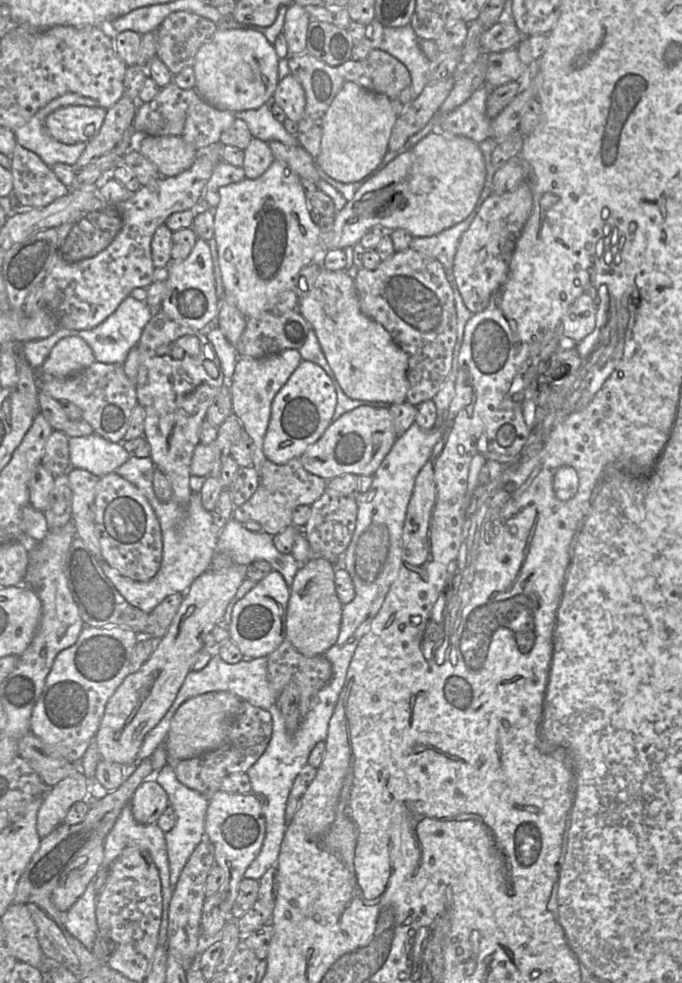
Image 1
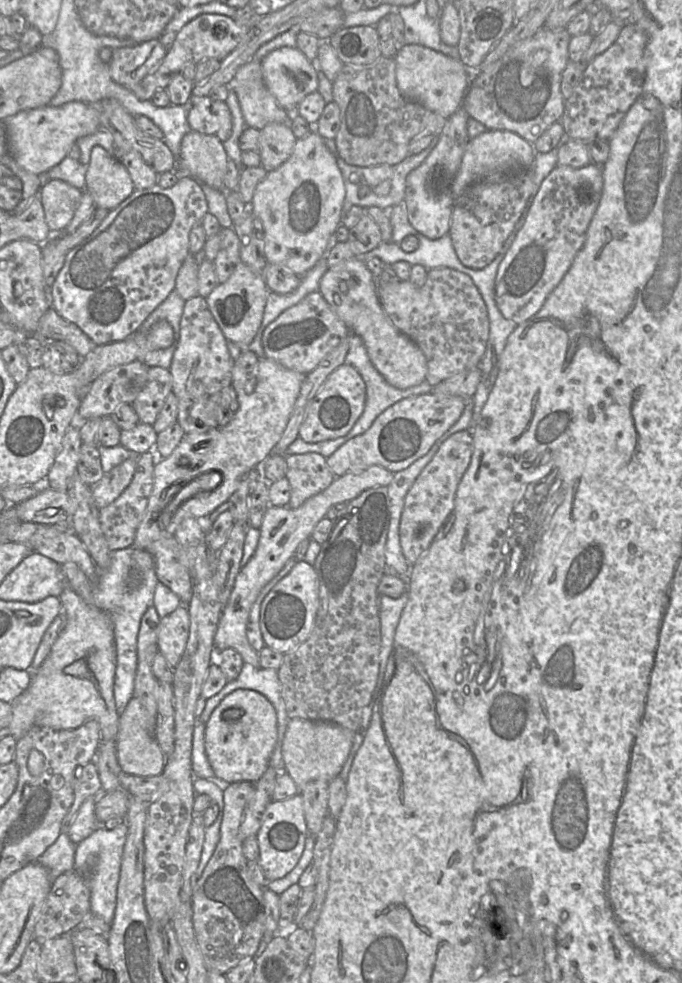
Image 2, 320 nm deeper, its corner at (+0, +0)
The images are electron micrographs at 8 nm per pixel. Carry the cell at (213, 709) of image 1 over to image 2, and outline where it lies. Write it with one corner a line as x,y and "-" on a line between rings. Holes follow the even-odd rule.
237,689
228,694
205,722
205,752
216,778
228,783
257,782
272,755
277,738
277,717
261,693

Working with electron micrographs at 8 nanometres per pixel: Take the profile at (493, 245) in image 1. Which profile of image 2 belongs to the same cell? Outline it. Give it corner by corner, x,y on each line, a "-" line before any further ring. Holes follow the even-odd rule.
596,164
580,168
556,166
541,182
523,217
521,227
498,266
495,278
495,301
506,319
516,324
530,319
542,308
547,297
564,278
585,244
589,225
601,200
603,184
602,168

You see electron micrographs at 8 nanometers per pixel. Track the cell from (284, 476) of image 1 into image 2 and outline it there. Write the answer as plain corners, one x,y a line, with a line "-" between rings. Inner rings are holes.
316,452
285,456
285,478
289,481
291,496
288,508
296,509
311,497
321,493
335,480
326,458

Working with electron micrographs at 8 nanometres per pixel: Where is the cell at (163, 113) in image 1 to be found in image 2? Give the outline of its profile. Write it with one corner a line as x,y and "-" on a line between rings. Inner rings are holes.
210,97
192,100
187,121
191,131
215,136
222,142
227,140
232,132
229,107
225,102

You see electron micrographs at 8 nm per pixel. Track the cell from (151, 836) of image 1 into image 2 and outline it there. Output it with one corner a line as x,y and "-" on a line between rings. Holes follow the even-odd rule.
125,823
113,829
97,826
88,837
76,844
75,870
86,879
90,888
90,911
109,924
115,914
117,886
127,831

